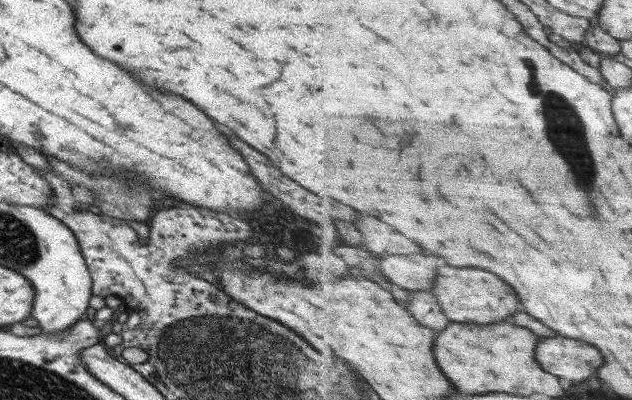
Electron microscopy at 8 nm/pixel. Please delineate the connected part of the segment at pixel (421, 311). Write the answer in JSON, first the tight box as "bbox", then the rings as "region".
{"bbox":[404,290,451,332],"region":[[[432,290],[411,291],[404,304],[412,316],[415,316],[425,327],[433,328],[437,332],[445,330],[451,323]]]}

